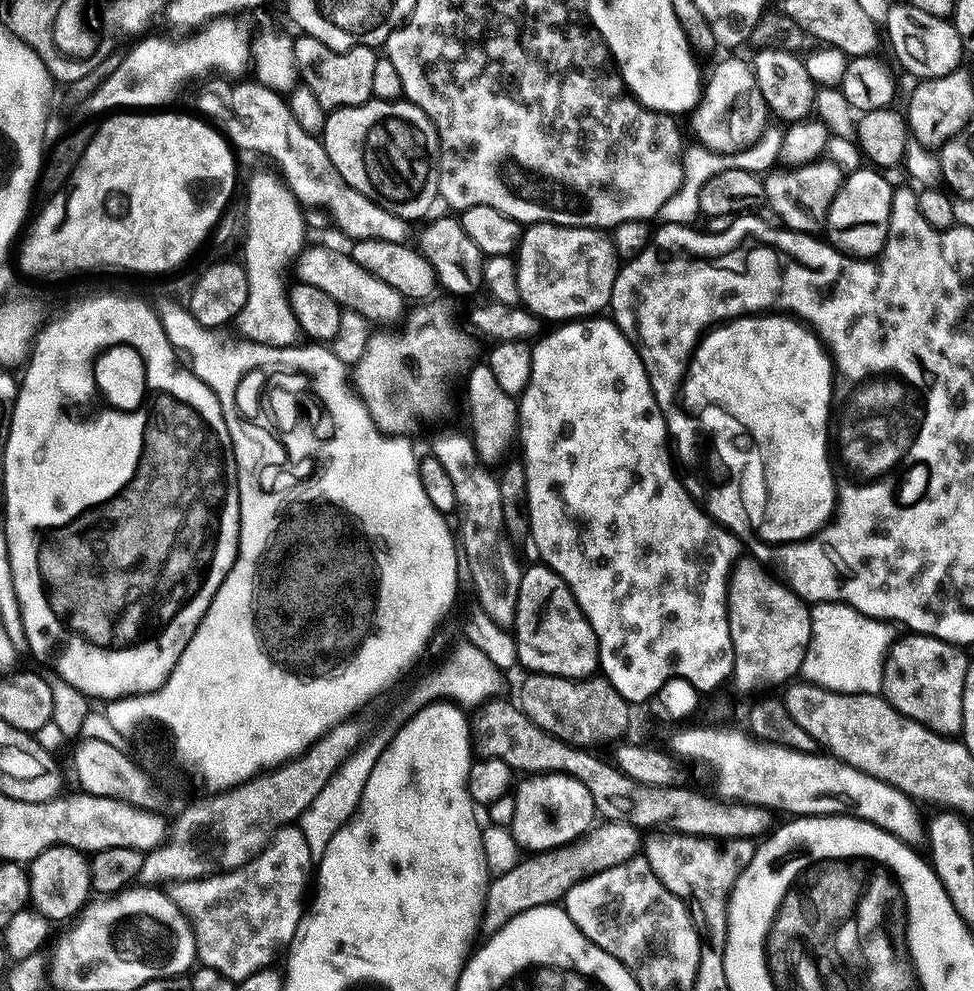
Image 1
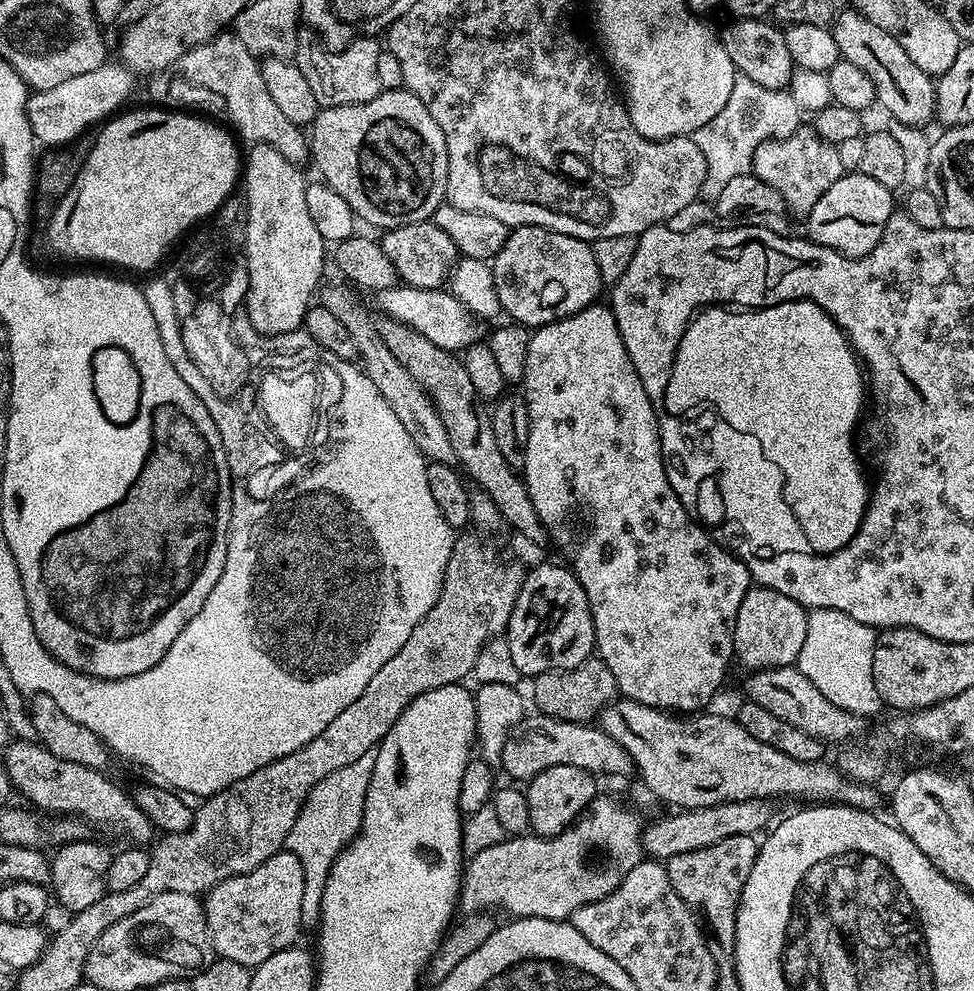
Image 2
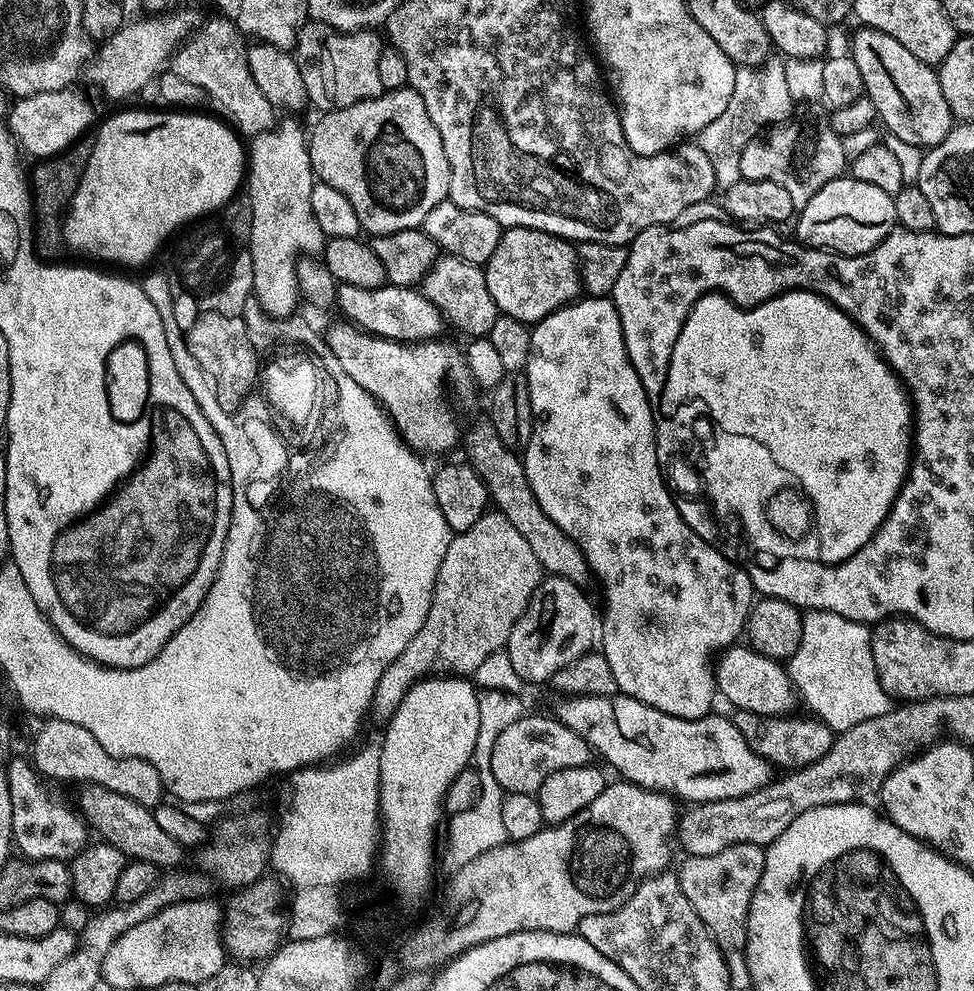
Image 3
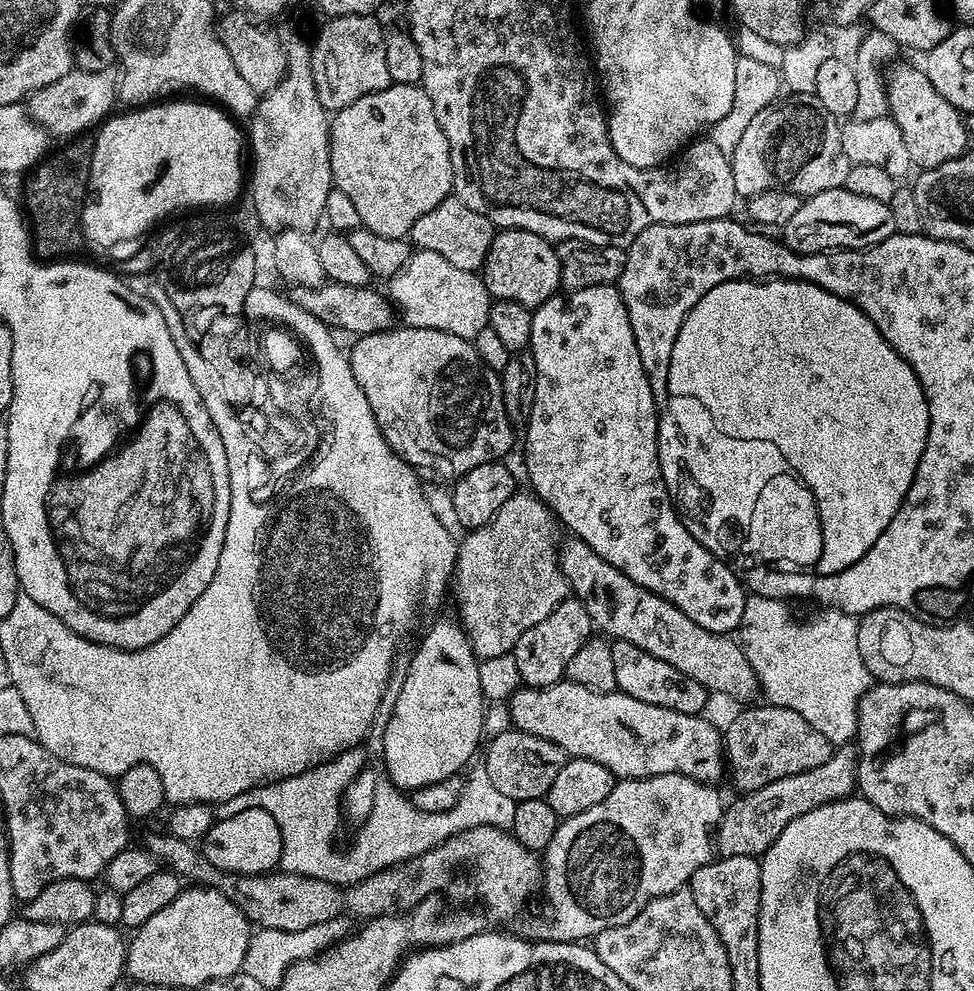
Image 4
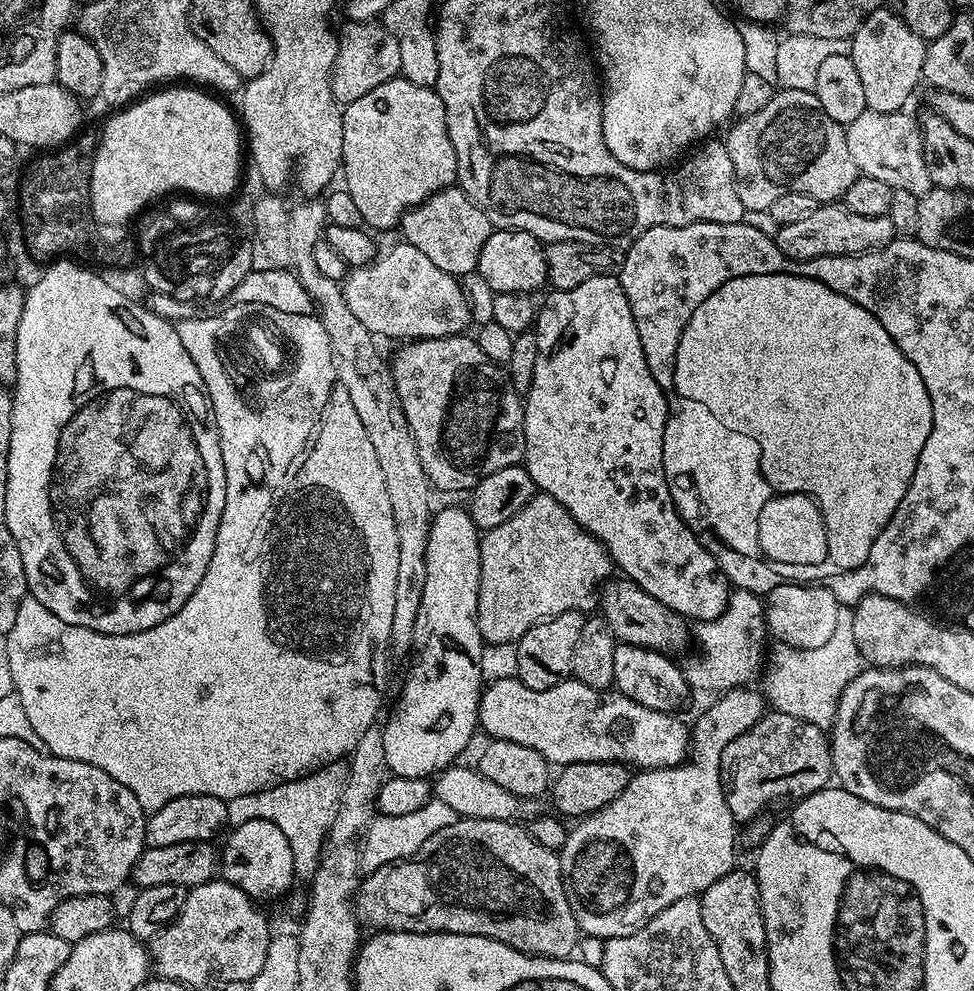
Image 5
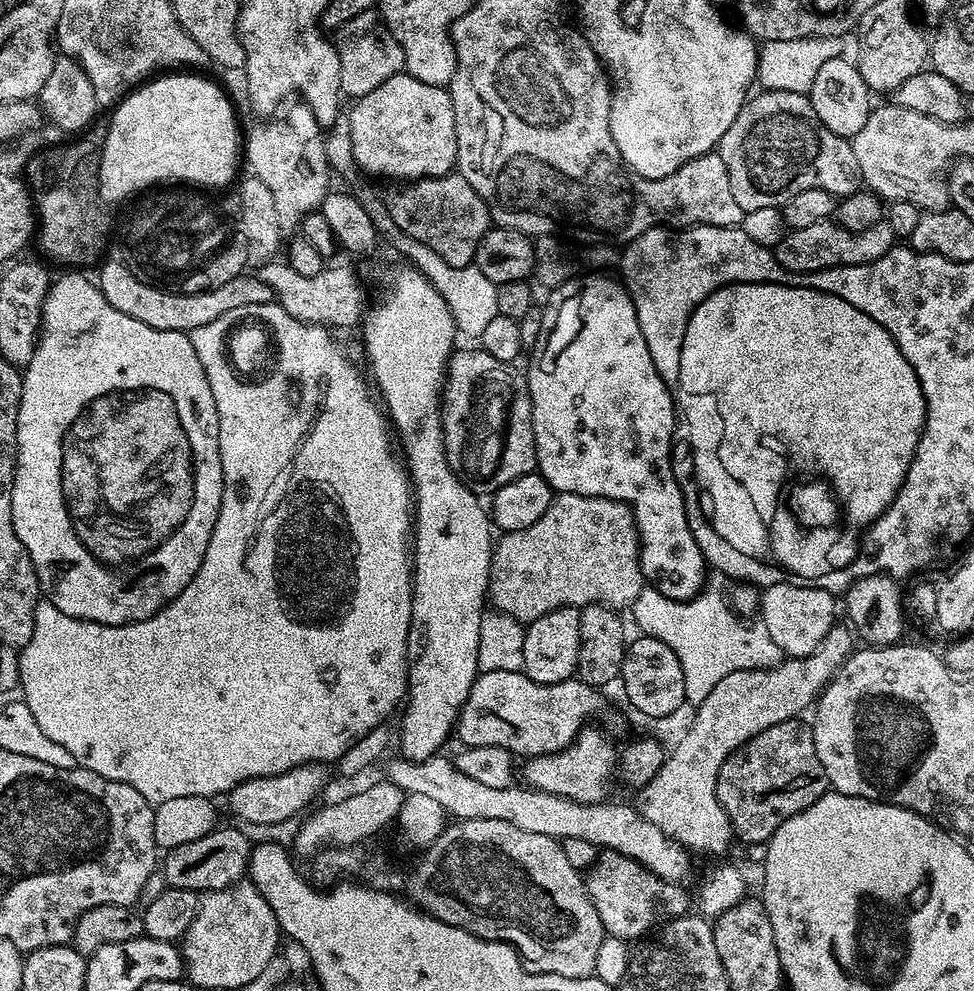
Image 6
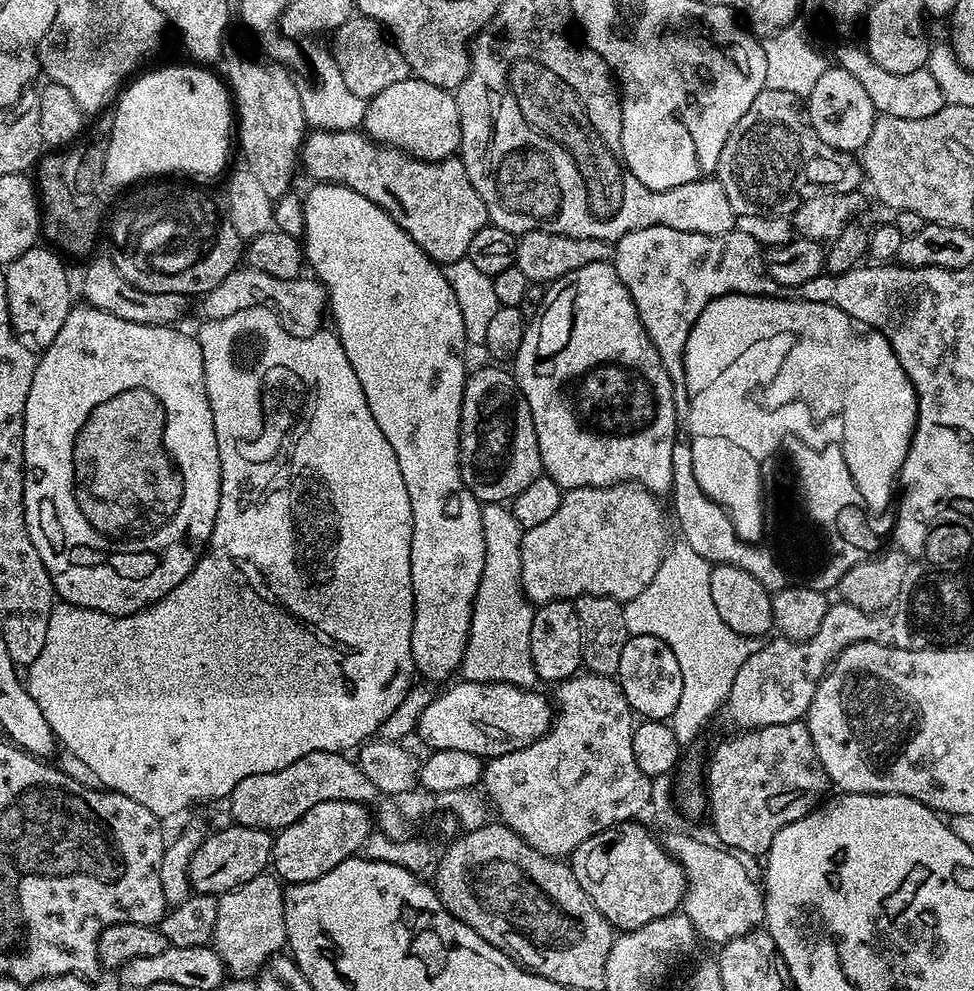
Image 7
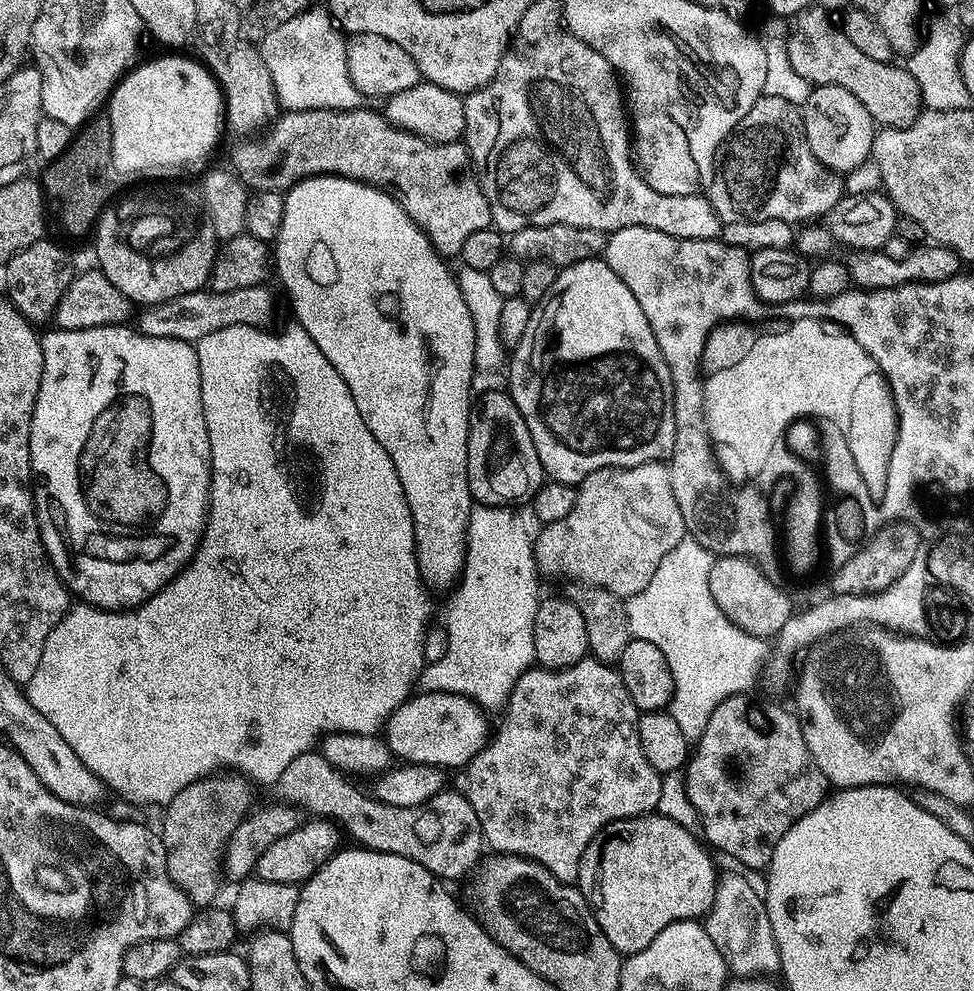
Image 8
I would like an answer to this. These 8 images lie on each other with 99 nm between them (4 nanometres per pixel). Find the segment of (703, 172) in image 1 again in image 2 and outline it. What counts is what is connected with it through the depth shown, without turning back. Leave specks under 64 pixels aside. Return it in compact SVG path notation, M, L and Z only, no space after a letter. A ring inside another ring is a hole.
M750 79L750 86L754 90L752 100L744 102L744 106L742 104L738 106L738 102L734 102L736 92L730 90L730 96L726 100L726 105L722 106L722 110L692 134L695 145L706 161L709 185L712 184L714 188L749 171L752 167L754 150L762 141L771 138L781 140L801 127L802 111L796 106L789 91L770 90L769 87L760 86L753 79ZM760 92L764 92L764 100L756 100Z

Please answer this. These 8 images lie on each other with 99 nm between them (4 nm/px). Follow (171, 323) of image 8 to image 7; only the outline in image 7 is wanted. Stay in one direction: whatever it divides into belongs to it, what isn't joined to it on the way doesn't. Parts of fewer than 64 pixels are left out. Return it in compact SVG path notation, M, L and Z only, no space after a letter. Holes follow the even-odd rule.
M251 266L235 268L230 275L224 279L214 290L210 290L199 301L201 317L204 320L217 320L218 318L230 318L230 314L238 314L238 310L251 312L258 308L270 308L274 315L280 320L289 334L294 338L306 338L315 332L321 331L323 320L326 320L326 293L323 284L315 278L301 278L299 280L279 280L274 274L262 274L262 270Z

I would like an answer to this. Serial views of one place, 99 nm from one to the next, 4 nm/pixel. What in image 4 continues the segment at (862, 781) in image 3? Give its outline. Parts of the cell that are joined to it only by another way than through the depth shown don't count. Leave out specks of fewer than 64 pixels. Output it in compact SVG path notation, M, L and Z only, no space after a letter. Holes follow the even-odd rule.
M851 744L839 745L821 766L800 774L790 775L770 782L760 790L745 793L733 805L730 804L721 816L714 833L714 846L720 856L763 857L782 830L802 814L818 806L847 799L856 788L859 751Z

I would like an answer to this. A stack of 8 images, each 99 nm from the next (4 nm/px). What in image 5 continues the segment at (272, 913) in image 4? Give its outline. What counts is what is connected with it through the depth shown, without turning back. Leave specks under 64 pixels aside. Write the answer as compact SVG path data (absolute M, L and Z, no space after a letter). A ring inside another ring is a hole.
M458 818L450 826L438 830L438 834L426 838L414 855L399 861L395 870L372 870L367 874L369 876L365 875L356 888L354 905L359 923L369 924L372 930L485 936L529 956L549 956L559 960L571 957L582 939L564 889L559 855L534 842L527 827L511 820Z

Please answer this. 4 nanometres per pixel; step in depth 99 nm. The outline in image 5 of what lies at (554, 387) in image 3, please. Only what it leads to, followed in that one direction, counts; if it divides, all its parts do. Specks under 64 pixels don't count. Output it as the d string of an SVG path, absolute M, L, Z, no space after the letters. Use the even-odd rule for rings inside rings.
M609 274L590 278L590 282L582 282L582 286L574 286L574 290L565 292L553 291L539 305L536 313L534 331L538 338L538 363L534 366L534 382L532 388L526 393L524 400L524 437L526 450L522 467L530 474L539 491L550 494L582 526L591 536L603 544L612 563L621 573L636 572L640 580L668 580L668 576L680 576L680 580L692 580L692 576L700 576L700 580L720 580L720 592L729 592L728 579L722 574L718 562L709 554L707 547L702 543L701 537L696 536L690 527L689 521L680 517L676 509L677 501L674 492L668 488L662 466L662 438L668 421L667 398L654 382L654 374L650 374L650 366L646 366L646 354L642 354L642 342L638 338L638 326L634 326L634 314L630 310L630 302L626 302L626 294L622 290L619 279Z

